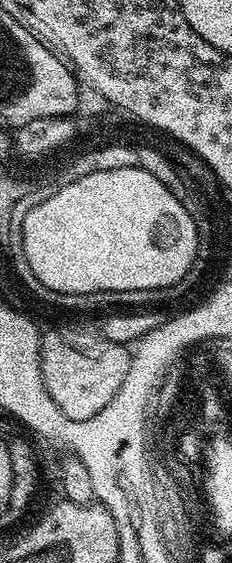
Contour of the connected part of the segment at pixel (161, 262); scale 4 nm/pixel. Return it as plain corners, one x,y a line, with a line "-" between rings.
137,166
117,168
113,171
97,171
91,175
82,176
79,180
73,180
68,187
62,188
56,195
46,195
42,200
36,201
28,209
22,227
22,243
29,260
29,268
35,270
36,276
43,279
46,286
57,288
65,294
91,293
99,289
137,292
133,290
163,290
166,286
174,288
177,282
189,272
195,253
198,252
198,228
194,226
194,220
189,212
178,202
177,196
165,184
157,180
147,169

